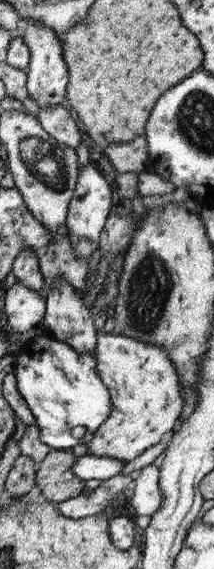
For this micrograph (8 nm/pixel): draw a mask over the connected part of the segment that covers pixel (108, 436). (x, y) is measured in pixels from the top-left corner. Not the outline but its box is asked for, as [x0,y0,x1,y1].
[85,332,185,463]

